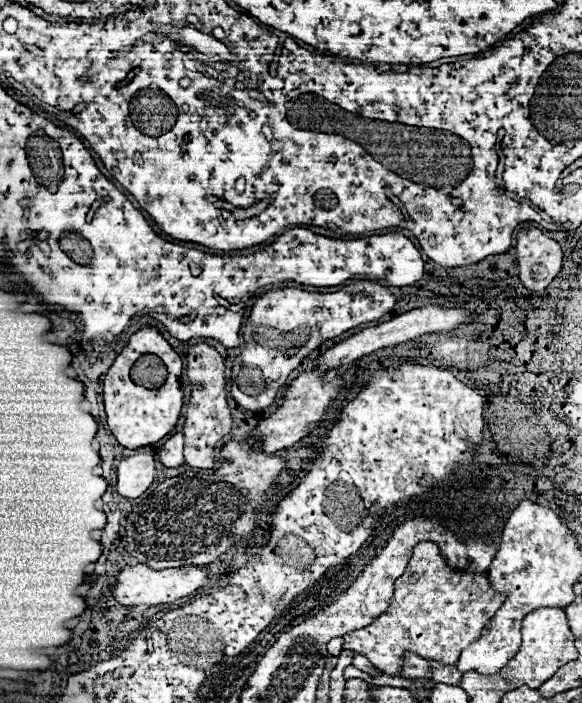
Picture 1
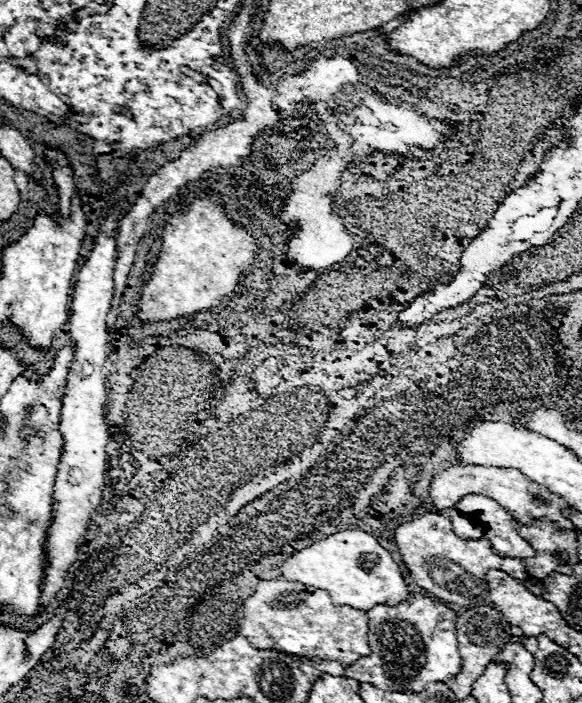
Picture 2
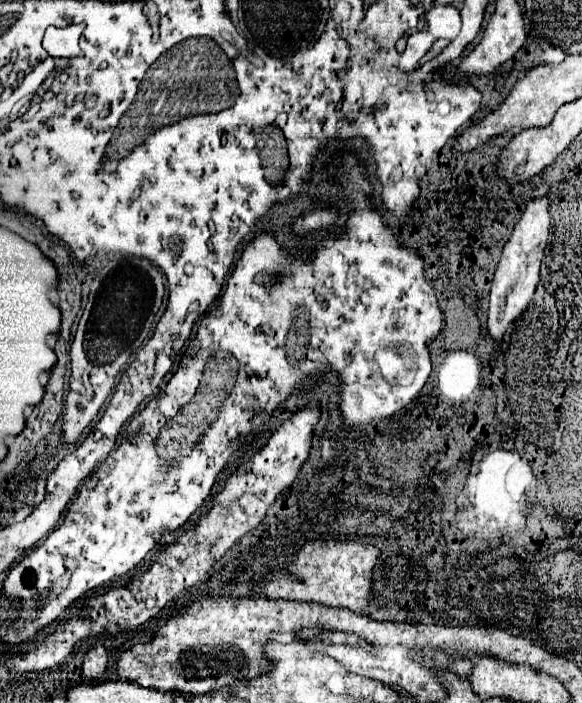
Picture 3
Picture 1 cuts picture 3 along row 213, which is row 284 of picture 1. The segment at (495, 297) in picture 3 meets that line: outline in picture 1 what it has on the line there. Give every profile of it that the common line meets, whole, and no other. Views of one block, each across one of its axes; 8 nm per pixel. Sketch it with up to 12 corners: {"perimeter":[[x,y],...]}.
{"perimeter":[[538,228],[516,236],[520,282],[542,292],[560,272],[560,244]]}

